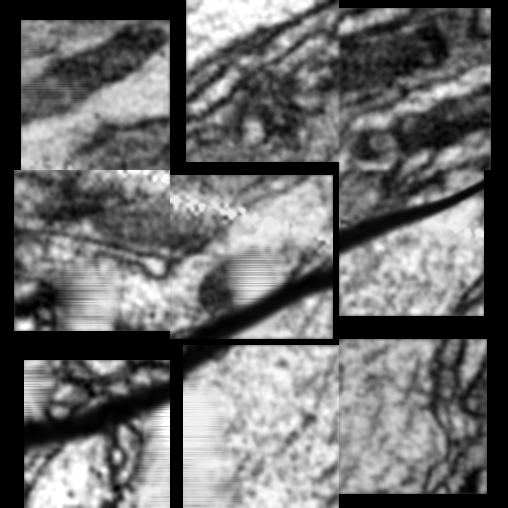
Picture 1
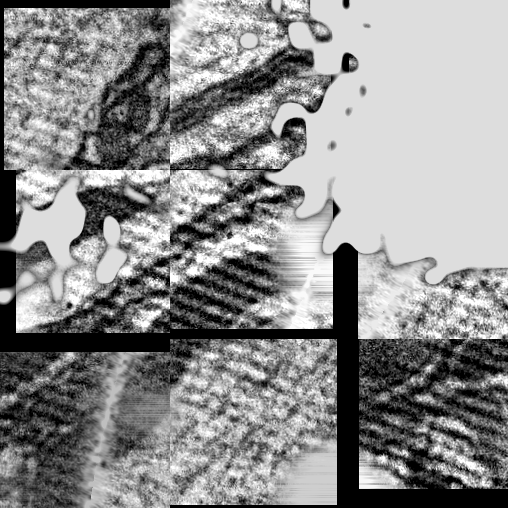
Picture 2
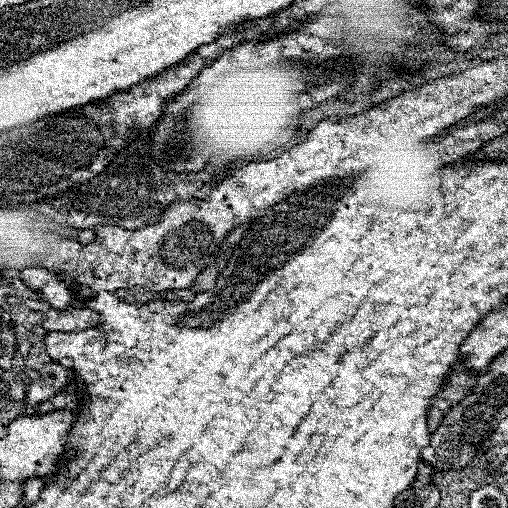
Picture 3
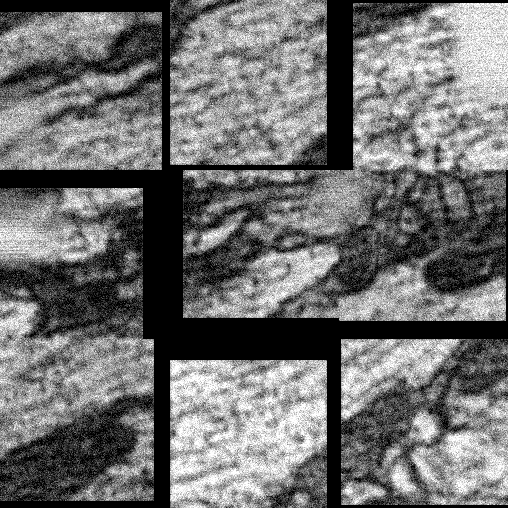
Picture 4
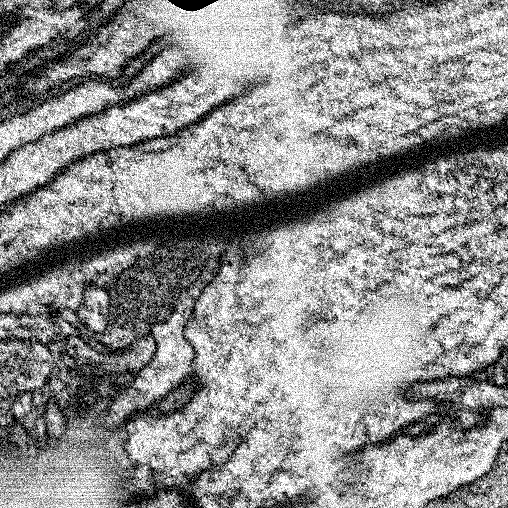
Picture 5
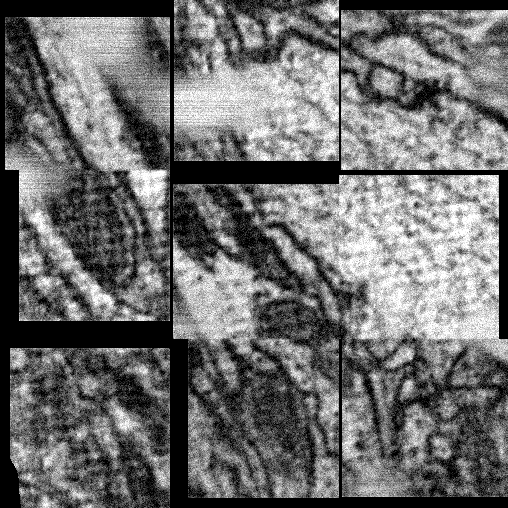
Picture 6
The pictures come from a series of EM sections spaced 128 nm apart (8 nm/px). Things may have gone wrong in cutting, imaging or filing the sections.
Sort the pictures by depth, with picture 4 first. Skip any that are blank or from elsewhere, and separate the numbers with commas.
4, 5, 2, 3, 1, 6

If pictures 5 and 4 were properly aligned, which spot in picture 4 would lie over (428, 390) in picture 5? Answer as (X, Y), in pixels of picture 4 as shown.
(301, 187)

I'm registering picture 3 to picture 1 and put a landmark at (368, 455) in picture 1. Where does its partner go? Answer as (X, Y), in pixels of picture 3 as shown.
(335, 483)

